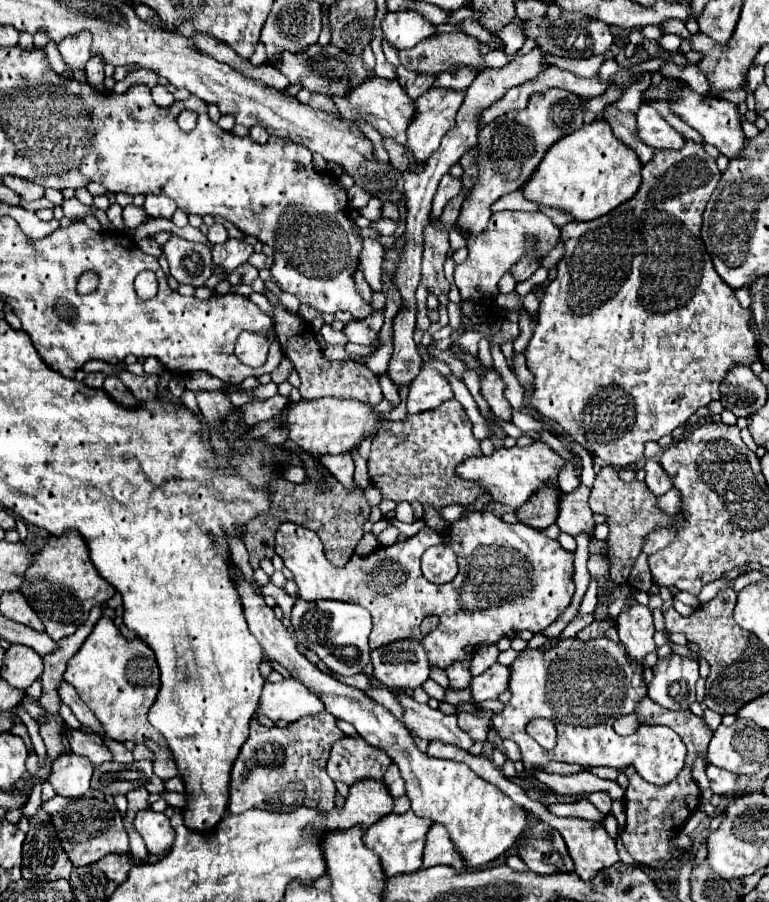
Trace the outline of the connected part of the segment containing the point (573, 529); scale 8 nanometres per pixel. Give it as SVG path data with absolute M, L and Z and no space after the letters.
M580 485L572 493L560 493L558 519L556 519L556 525L560 527L560 531L578 535L580 531L588 529L592 533L594 519L592 519L592 509L588 507L590 493L591 490L584 485Z

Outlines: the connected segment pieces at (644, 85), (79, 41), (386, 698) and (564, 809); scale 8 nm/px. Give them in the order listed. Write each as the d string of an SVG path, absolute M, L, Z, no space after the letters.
M645 73L640 81L636 81L634 85L630 85L630 88L624 91L624 95L622 95L622 99L620 101L616 101L618 103L618 109L626 109L626 111L632 111L632 113L636 113L638 111L638 107L640 107L640 103L642 103L642 91L647 89L651 84L651 73Z
M82 31L78 35L68 35L60 45L62 59L72 67L72 69L84 69L86 61L90 59L90 45L92 45L92 35L88 31Z
M370 687L370 689L366 691L366 695L368 695L370 699L374 699L376 703L380 703L382 707L386 707L386 709L404 725L404 709L402 709L402 705L400 705L396 693L392 693L392 691L386 689L386 687Z
M584 799L576 803L554 803L554 805L548 805L548 811L558 817L580 817L580 819L590 819L598 823L602 819L602 813Z

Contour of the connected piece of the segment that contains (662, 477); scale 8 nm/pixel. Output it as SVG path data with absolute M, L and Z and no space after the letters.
M646 443L646 465L644 465L644 471L646 471L646 485L650 487L652 493L656 493L658 497L664 495L670 487L672 487L672 481L670 477L666 475L666 471L662 469L660 465L660 453L662 453L662 447L658 443Z

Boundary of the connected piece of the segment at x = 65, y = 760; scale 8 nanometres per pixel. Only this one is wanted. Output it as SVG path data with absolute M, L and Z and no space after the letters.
M60 755L52 763L52 771L48 781L56 789L58 795L64 797L82 797L90 789L92 779L92 765L86 761L86 757L78 755Z

